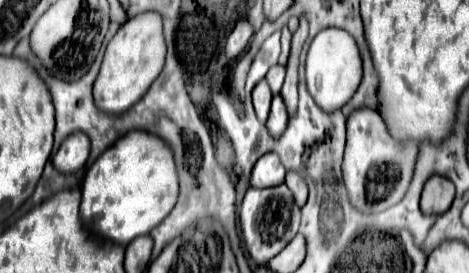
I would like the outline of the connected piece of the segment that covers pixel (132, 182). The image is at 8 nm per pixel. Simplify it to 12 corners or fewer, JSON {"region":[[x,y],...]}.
{"region":[[133,130],[83,180],[87,228],[127,246],[179,196],[173,150]]}

